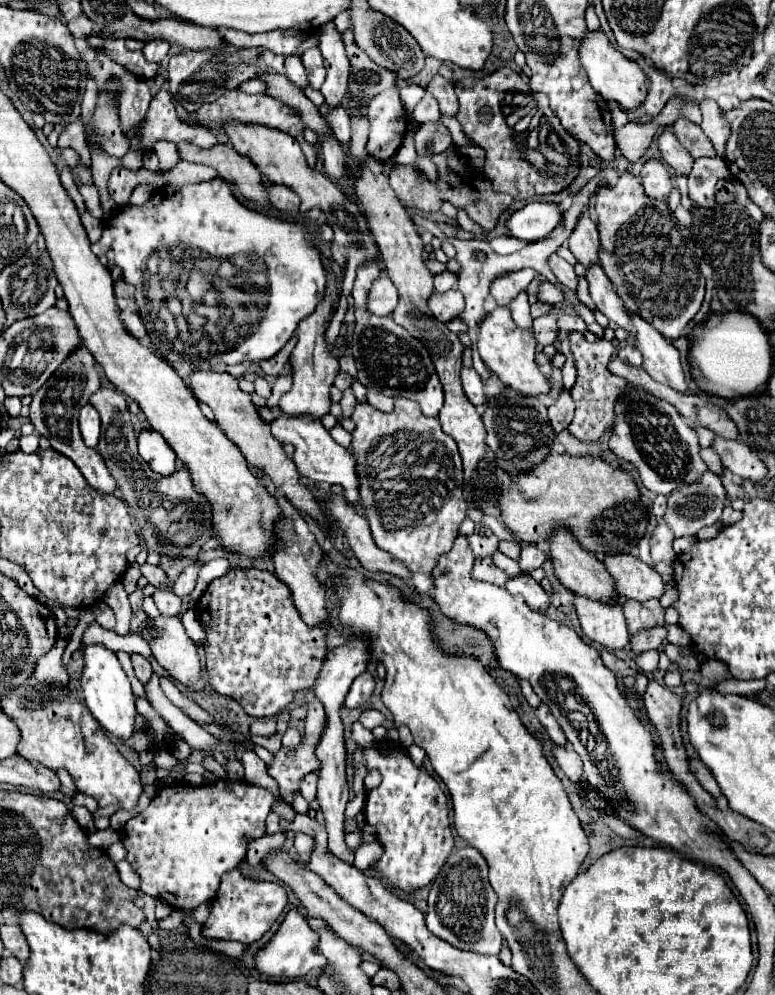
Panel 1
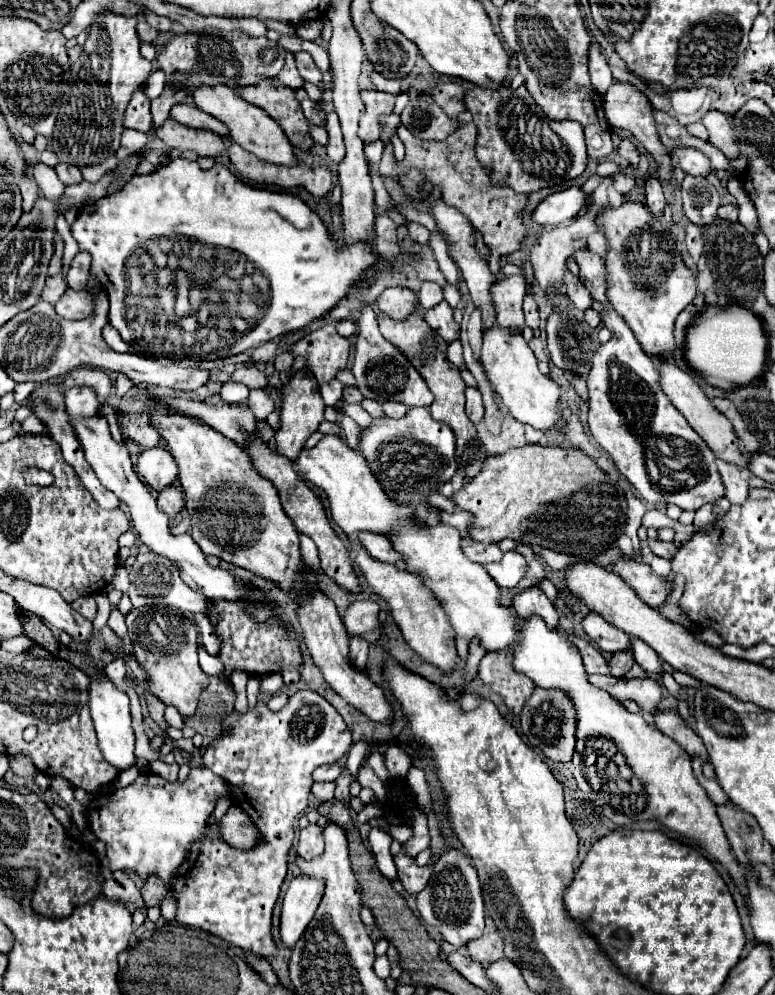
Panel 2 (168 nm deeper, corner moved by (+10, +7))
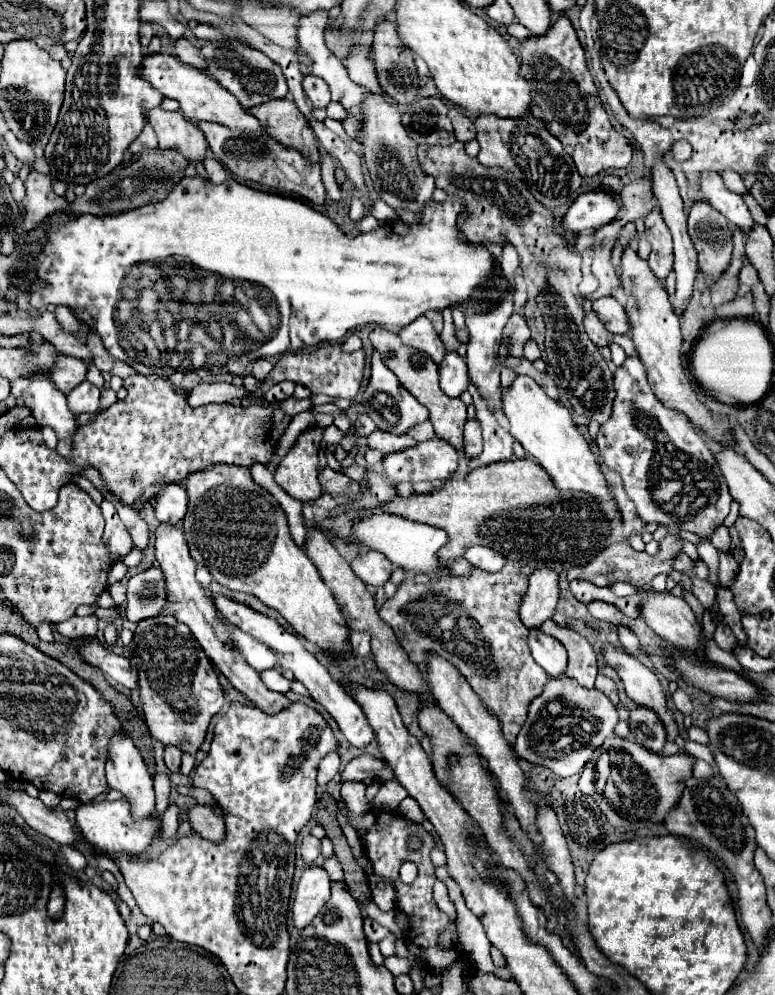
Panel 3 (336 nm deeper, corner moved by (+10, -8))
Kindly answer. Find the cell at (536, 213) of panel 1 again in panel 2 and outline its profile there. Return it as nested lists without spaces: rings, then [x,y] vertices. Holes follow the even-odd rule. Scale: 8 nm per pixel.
[[[572,186],[564,192],[556,192],[546,200],[542,200],[532,214],[532,220],[544,228],[552,228],[566,220],[572,220],[588,204],[590,204],[590,196],[580,186]]]

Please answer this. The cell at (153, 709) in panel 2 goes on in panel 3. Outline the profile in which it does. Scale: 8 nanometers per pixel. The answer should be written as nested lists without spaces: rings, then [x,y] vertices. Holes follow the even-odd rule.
[[[166,745],[164,747],[164,763],[170,771],[180,771],[180,757],[182,757],[182,751],[174,745]]]

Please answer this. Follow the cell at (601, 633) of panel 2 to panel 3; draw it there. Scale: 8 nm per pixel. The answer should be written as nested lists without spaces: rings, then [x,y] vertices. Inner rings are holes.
[[[608,643],[602,649],[602,655],[604,655],[606,665],[610,665],[622,679],[626,695],[632,701],[654,709],[666,725],[668,741],[674,741],[678,735],[678,725],[672,717],[672,711],[666,705],[666,697],[664,697],[664,691],[660,687],[656,675],[646,665],[642,665],[638,659],[630,657],[628,653],[624,653],[622,649],[618,649],[612,643]]]

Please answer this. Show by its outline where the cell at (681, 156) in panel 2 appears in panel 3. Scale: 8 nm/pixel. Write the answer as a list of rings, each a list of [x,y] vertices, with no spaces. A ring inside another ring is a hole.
[[[704,173],[700,175],[700,193],[704,195],[704,201],[710,203],[714,209],[726,215],[726,219],[738,227],[742,227],[744,233],[748,233],[754,227],[754,219],[744,205],[742,197],[728,191],[722,183],[722,177],[716,173]]]

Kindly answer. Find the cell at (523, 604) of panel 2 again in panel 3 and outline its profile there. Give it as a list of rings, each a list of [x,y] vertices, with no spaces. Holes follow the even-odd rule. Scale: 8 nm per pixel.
[[[538,627],[530,629],[528,633],[528,647],[532,651],[534,661],[550,675],[550,677],[558,677],[566,671],[566,651],[564,645],[548,635],[542,633]]]

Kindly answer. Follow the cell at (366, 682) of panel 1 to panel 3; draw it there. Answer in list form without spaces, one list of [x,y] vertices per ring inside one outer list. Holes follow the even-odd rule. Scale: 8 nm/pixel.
[[[352,631],[350,633],[350,643],[352,643],[352,649],[358,657],[368,657],[370,655],[370,637],[366,633]]]

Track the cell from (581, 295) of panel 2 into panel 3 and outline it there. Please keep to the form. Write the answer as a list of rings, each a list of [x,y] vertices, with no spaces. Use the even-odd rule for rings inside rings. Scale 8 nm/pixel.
[[[586,313],[584,315],[584,331],[596,345],[608,345],[608,331],[600,323],[596,313]]]

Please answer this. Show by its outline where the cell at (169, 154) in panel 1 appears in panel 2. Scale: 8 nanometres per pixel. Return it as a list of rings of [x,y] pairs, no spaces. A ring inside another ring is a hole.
[[[214,28],[178,34],[178,36],[170,38],[166,48],[164,48],[164,52],[160,52],[158,64],[166,72],[168,84],[166,84],[162,96],[152,100],[154,128],[158,128],[168,118],[168,112],[174,104],[190,102],[192,88],[196,84],[220,84],[222,82],[232,88],[254,86],[262,78],[276,78],[284,66],[284,56],[286,56],[286,50],[278,42],[268,40],[266,36],[256,38],[256,36],[238,32],[238,30],[222,32],[222,30],[214,30]],[[176,88],[190,88],[190,92],[176,94]]]

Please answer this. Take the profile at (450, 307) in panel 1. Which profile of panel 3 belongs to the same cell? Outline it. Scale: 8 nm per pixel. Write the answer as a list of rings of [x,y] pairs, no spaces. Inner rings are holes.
[[[446,351],[444,363],[440,363],[440,387],[450,397],[458,397],[468,387],[466,361],[456,351]]]

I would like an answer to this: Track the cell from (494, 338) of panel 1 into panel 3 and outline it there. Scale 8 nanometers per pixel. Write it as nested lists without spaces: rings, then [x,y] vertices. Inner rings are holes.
[[[516,375],[510,387],[502,387],[502,411],[510,425],[510,435],[522,443],[526,453],[536,459],[552,477],[562,491],[586,491],[600,501],[600,509],[612,521],[618,515],[618,507],[612,491],[600,471],[598,459],[592,455],[588,441],[576,431],[570,411],[560,403],[552,401],[538,383],[528,375]]]

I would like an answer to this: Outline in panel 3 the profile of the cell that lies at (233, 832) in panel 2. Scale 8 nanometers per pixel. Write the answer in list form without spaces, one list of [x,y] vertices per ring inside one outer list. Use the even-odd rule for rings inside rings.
[[[194,805],[190,809],[190,823],[200,837],[214,843],[224,841],[224,819],[222,819],[222,813],[218,813],[216,809]]]

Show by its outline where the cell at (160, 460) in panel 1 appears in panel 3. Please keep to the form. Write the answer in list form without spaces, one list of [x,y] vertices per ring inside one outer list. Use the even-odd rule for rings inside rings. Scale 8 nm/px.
[[[164,483],[154,497],[154,513],[158,521],[178,523],[186,513],[186,489],[180,483]]]

